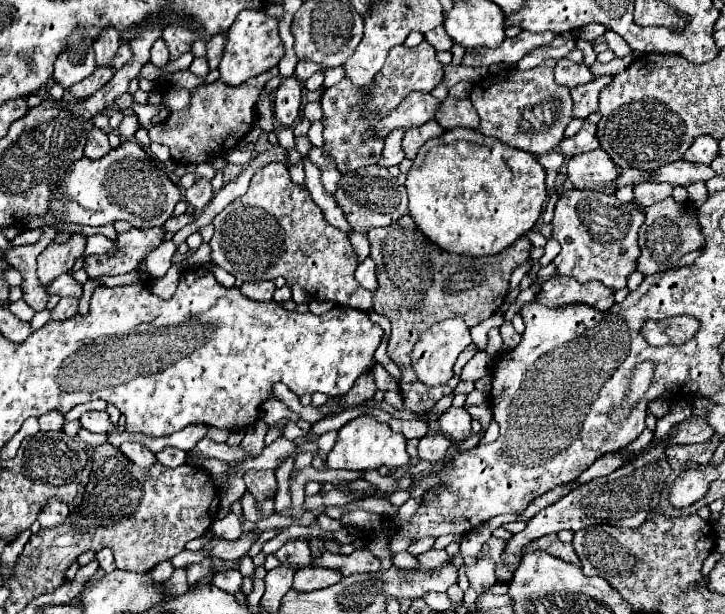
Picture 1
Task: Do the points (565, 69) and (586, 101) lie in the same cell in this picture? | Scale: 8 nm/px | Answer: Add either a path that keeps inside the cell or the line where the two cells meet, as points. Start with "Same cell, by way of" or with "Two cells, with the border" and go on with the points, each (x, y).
Two cells, with the border (571, 88), (577, 87), (578, 85), (584, 83), (589, 83), (592, 79), (595, 79), (595, 77)

